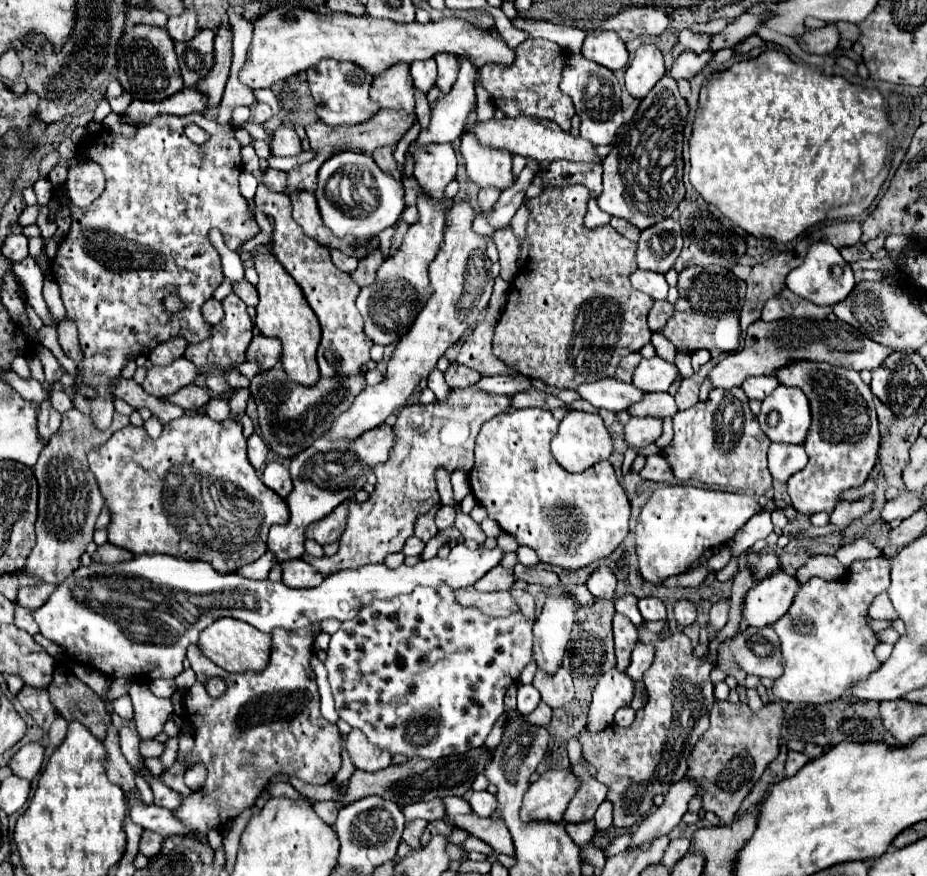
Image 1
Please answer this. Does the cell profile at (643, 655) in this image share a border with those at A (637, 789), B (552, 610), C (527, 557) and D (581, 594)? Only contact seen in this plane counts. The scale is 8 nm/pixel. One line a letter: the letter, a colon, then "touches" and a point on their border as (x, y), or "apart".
A: touches (654, 655)
B: apart
C: apart
D: apart

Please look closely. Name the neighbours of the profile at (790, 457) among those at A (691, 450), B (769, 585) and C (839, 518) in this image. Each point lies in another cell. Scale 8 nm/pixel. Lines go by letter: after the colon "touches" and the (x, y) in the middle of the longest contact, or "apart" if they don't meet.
A: touches (767, 462)
B: apart
C: apart

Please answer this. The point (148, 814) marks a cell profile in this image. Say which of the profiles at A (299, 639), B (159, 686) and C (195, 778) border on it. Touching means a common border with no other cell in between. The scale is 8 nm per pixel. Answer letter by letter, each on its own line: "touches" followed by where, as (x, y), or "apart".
A: touches (181, 821)
B: apart
C: apart

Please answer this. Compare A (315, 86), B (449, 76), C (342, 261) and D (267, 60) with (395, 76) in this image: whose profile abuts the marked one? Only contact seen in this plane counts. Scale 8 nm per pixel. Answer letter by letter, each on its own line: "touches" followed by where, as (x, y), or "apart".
A: touches (371, 97)
B: apart
C: apart
D: touches (393, 65)

